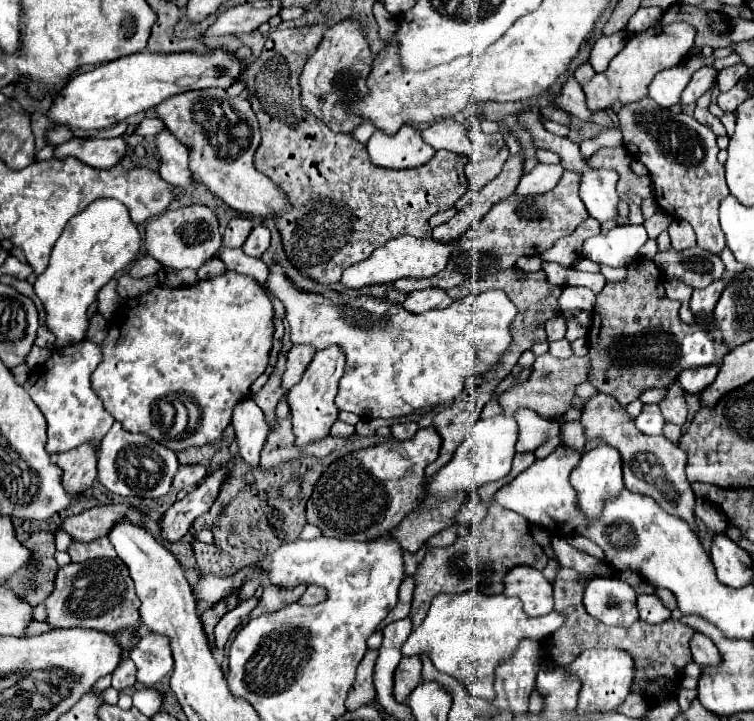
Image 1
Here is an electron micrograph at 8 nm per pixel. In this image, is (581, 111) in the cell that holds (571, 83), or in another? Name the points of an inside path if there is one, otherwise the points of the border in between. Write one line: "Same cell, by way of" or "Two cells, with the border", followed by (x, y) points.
Same cell, by way of (576, 97)

